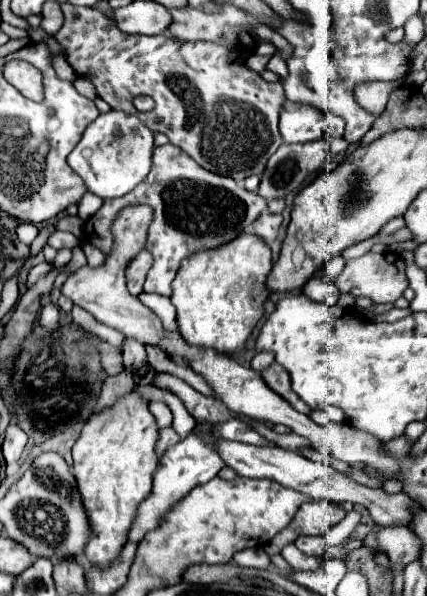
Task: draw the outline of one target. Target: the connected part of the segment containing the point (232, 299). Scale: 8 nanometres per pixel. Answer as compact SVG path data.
M243 233L237 241L221 249L189 257L173 279L171 295L181 337L195 347L215 349L223 355L241 355L247 349L253 327L265 315L265 301L269 297L267 277L271 267L271 249L251 233Z

